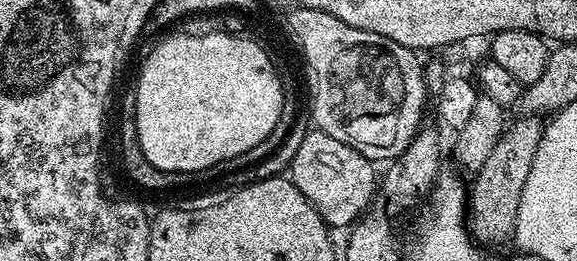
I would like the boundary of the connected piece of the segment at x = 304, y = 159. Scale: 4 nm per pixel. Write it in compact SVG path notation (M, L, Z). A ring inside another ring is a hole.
M318 129L311 132L295 147L295 156L291 159L289 178L297 189L317 209L328 228L350 228L372 206L377 195L376 164L367 159L357 149L329 137L329 133Z

